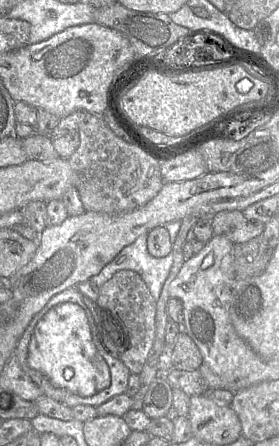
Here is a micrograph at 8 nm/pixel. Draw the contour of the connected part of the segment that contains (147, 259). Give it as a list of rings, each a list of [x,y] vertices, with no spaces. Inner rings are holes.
[[[140,235],[133,243],[124,247],[118,255],[95,276],[89,280],[98,287],[107,282],[120,270],[137,272],[148,286],[153,298],[157,301],[173,264],[170,252],[165,257],[153,257],[147,249],[147,235]]]

